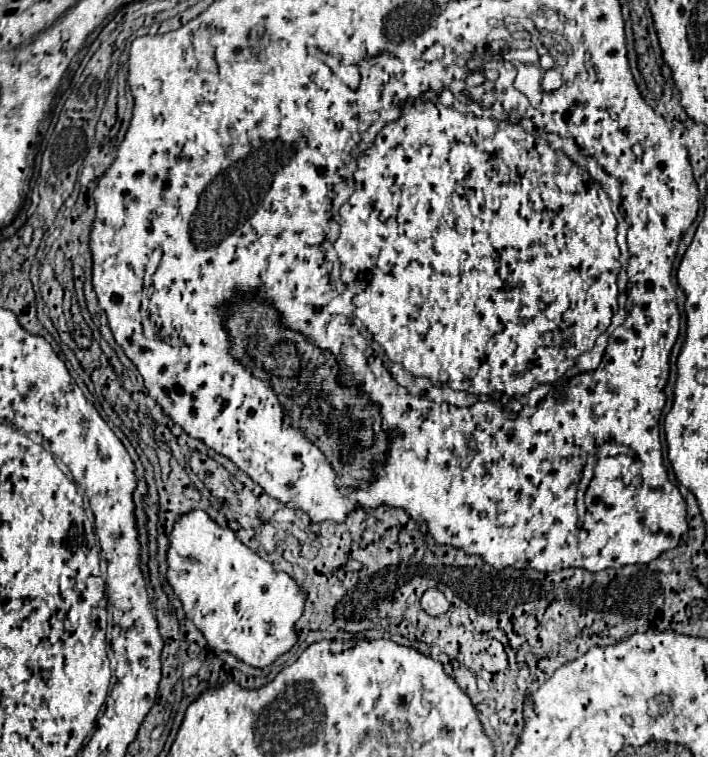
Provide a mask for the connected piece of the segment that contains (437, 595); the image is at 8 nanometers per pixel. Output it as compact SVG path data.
M427 590L421 598L421 608L431 616L443 616L449 610L449 602L439 590Z

